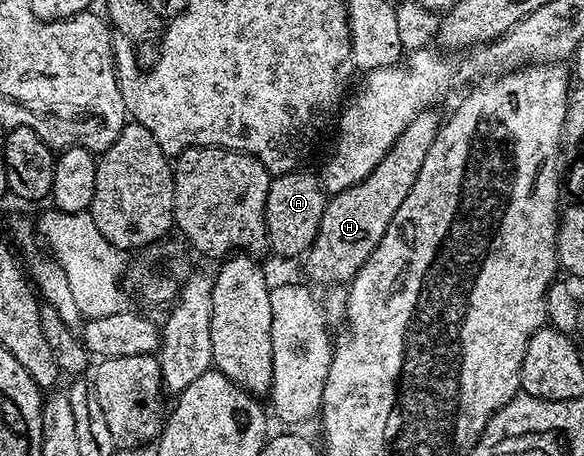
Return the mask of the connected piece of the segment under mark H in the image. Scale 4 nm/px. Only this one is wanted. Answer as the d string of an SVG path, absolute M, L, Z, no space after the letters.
M428 108L411 121L409 128L405 128L405 132L397 136L393 148L385 152L385 158L381 160L381 164L377 164L377 168L373 168L373 172L369 172L365 180L328 197L327 207L323 209L321 216L321 228L313 240L311 249L305 255L307 274L313 281L350 283L357 271L367 263L369 256L377 248L377 244L381 244L381 236L385 236L397 208L401 208L405 196L409 196L409 188L417 184L417 172L421 172L421 164L425 164L425 156L429 148L433 148L433 140L441 125L441 118L438 118L435 112L434 109Z

